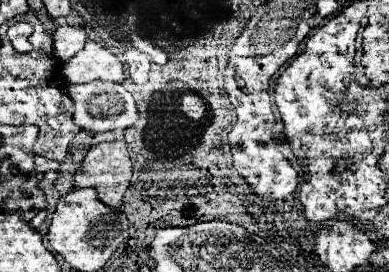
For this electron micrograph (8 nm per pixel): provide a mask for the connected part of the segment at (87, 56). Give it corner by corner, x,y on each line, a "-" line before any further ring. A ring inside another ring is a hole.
87,40
85,48
77,52
67,64
63,64
61,74
71,84
93,82
93,80
109,80
123,82
123,64
97,42

